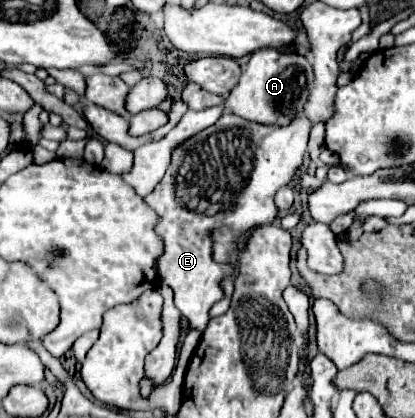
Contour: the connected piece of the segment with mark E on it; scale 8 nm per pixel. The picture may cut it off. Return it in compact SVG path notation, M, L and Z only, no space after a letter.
M224 113L210 129L204 129L202 133L194 135L174 151L172 163L164 179L150 195L144 197L146 205L150 205L158 213L156 233L162 237L164 243L164 253L158 259L160 281L172 287L174 303L182 317L188 321L190 331L198 331L200 335L206 331L206 325L210 323L212 305L224 297L218 283L224 275L234 271L234 267L230 265L220 265L212 261L212 231L220 225L230 225L234 233L240 235L252 227L274 221L278 213L274 205L274 195L294 177L294 171L302 165L310 129L312 125L310 121L306 121L304 113L294 117L292 125L258 125L256 121L234 117L234 113Z

